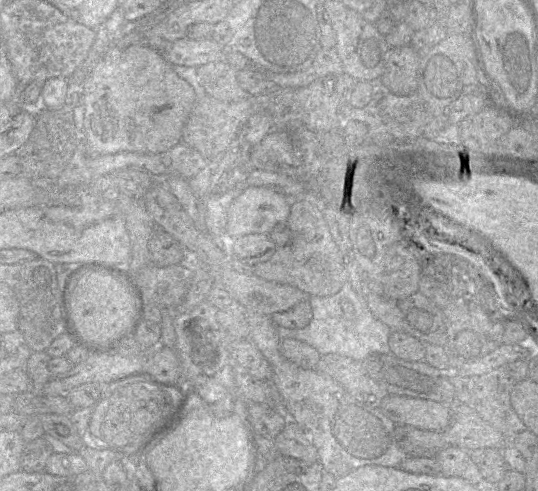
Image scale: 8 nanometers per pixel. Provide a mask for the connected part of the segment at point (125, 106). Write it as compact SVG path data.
M146 44L124 50L109 48L83 83L82 104L85 108L84 130L89 156L134 152L159 154L182 142L183 127L196 101L191 86L181 79L162 54Z

